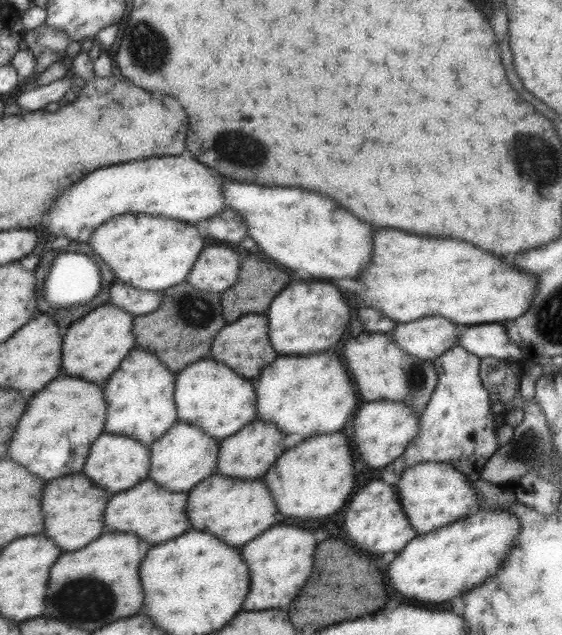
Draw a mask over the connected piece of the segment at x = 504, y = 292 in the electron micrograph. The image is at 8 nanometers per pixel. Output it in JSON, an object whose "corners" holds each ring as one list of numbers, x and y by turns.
{"corners":[[381,228,373,232,373,256,365,272,357,278,363,282,363,292,357,296,365,306,381,310,387,319,395,323,411,323,431,316,441,316,451,320,457,326,469,326,485,323,503,323,524,316,536,292,537,278,531,272,513,270,503,258,491,256,473,244,461,240,443,240,415,236,401,230]]}

